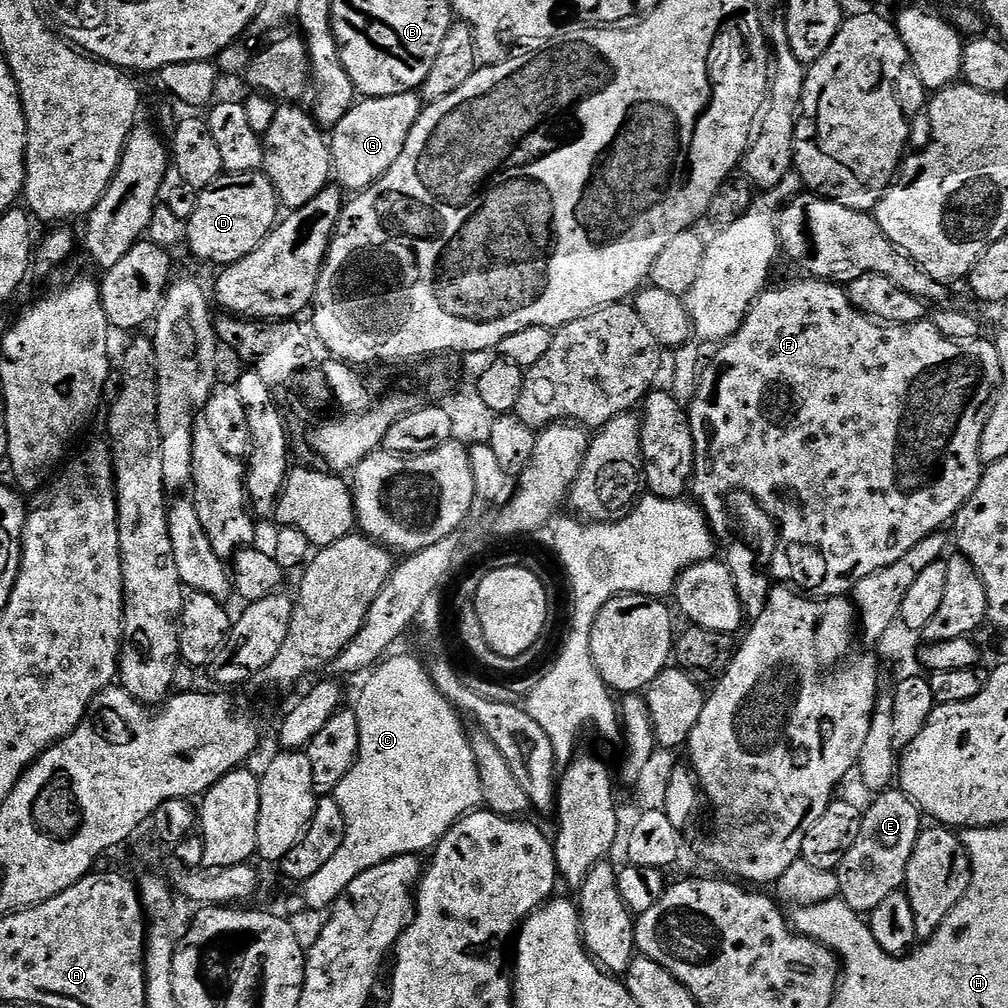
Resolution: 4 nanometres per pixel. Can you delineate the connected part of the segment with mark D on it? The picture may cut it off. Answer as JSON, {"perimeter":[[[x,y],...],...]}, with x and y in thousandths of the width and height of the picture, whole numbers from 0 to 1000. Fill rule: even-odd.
{"perimeter":[[[261,170],[222,171],[211,183],[197,188],[192,210],[185,217],[185,245],[198,258],[222,258],[231,260],[248,252],[264,236],[276,221],[276,195],[274,187]]]}

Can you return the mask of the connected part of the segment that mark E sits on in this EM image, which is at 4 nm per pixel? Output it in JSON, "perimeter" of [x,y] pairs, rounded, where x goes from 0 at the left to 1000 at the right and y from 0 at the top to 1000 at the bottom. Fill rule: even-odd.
{"perimeter":[[[878,784],[866,794],[869,795],[861,803],[859,801],[856,803],[851,831],[847,831],[847,839],[843,839],[843,843],[839,843],[839,847],[833,850],[831,860],[828,862],[830,873],[833,876],[832,891],[844,899],[848,905],[854,907],[863,906],[865,901],[871,899],[885,884],[896,882],[903,847],[907,847],[907,839],[915,824],[915,816],[913,817],[915,807],[897,785]]]}

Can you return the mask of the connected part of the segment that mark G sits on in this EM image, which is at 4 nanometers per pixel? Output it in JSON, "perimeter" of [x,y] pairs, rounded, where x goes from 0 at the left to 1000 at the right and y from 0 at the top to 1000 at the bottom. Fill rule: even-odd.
{"perimeter":[[[412,90],[391,93],[390,95],[366,95],[350,103],[348,109],[327,131],[329,170],[336,186],[345,190],[347,188],[351,190],[350,192],[357,192],[365,188],[377,175],[381,174],[386,165],[395,157],[395,153],[399,149],[399,145],[418,110],[419,99]]]}

